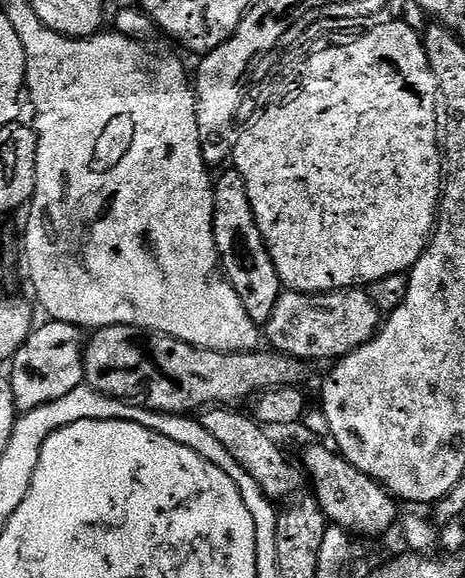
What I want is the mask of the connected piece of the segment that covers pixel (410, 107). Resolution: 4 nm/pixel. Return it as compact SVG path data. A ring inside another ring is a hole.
M392 19L387 24L387 29L375 29L375 33L371 33L371 37L363 37L359 45L347 45L347 49L331 49L331 53L319 53L319 57L311 57L311 61L303 65L303 85L295 89L295 97L291 97L287 105L271 109L271 113L267 113L263 121L246 126L236 136L233 167L239 172L241 179L245 179L245 191L249 195L257 227L277 267L279 280L288 290L296 293L335 293L338 289L369 287L389 275L407 273L415 268L435 235L439 203L445 184L438 97L439 87L429 67L420 30L407 26L402 19Z

